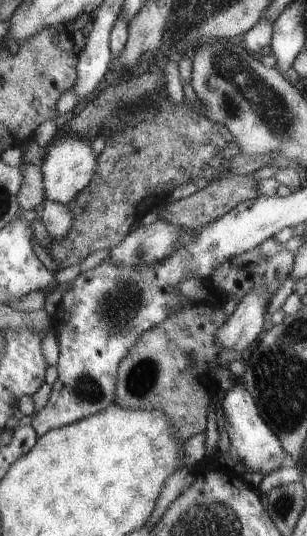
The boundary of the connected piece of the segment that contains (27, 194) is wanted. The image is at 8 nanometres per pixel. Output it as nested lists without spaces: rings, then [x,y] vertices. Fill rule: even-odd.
[[[22,163],[20,167],[23,173],[22,185],[17,193],[20,210],[33,210],[46,199],[44,173],[37,165]]]

